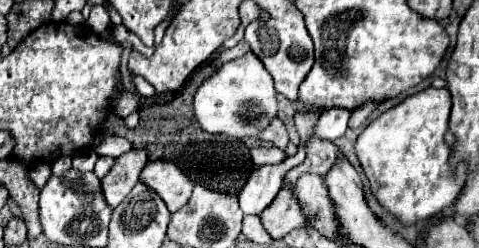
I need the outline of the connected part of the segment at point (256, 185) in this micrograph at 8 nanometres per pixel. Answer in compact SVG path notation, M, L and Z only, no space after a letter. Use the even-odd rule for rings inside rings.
M304 145L298 146L294 158L286 158L282 164L276 166L258 166L252 170L246 186L240 190L240 208L244 214L260 214L278 194L282 178L290 168L304 161L306 156Z

